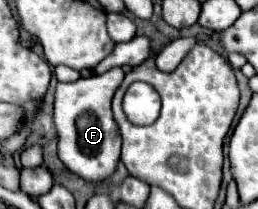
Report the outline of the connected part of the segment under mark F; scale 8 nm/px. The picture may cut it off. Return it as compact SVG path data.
M111 69L103 75L81 77L73 83L57 83L55 93L55 127L59 135L57 155L61 163L83 177L85 181L103 181L109 177L119 163L121 135L111 113L111 99L121 85L123 69Z

